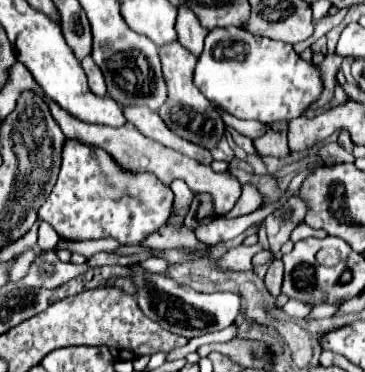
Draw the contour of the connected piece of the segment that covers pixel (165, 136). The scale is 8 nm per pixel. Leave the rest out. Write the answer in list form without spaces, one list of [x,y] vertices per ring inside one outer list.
[[[122,108],[128,122],[132,122],[144,136],[156,140],[158,144],[164,144],[166,148],[172,148],[176,152],[182,152],[202,164],[212,164],[212,154],[206,148],[200,148],[198,144],[192,144],[180,136],[176,136],[158,116],[158,112],[148,112],[148,108]]]

